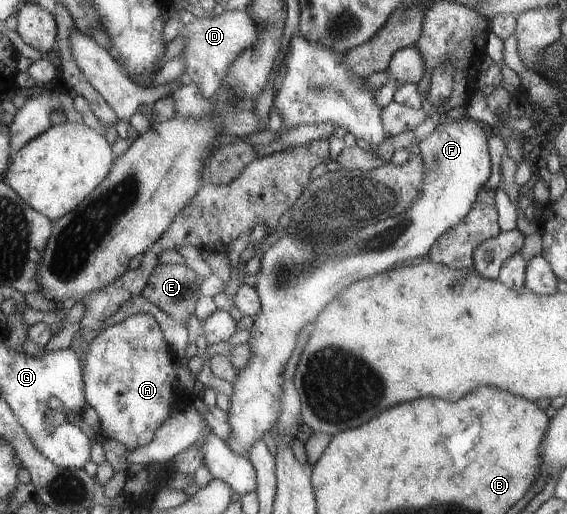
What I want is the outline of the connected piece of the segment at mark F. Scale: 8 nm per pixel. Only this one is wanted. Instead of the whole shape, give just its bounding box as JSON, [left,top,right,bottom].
[225,118,492,457]

